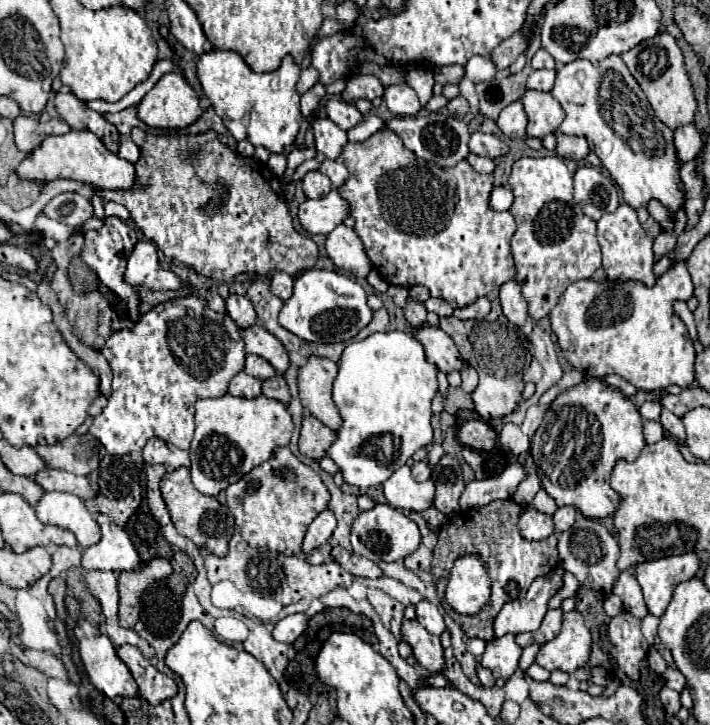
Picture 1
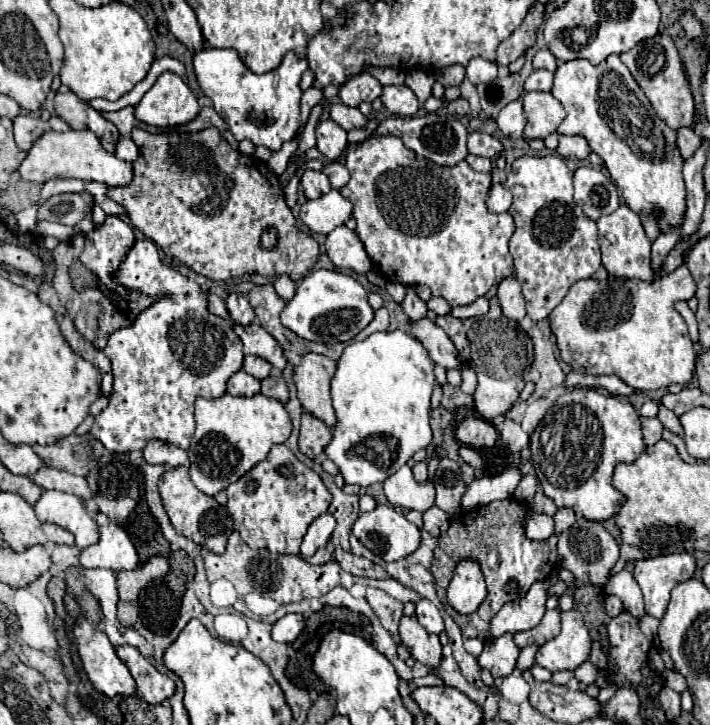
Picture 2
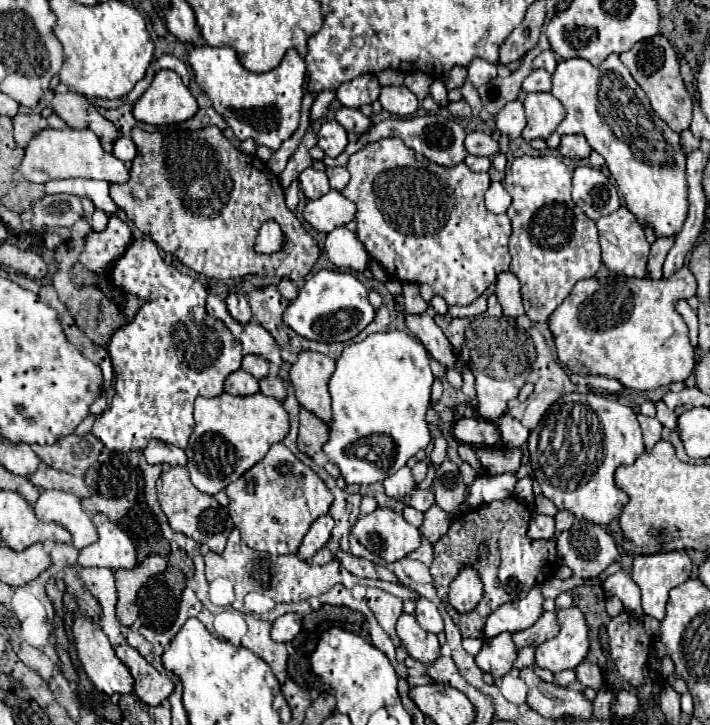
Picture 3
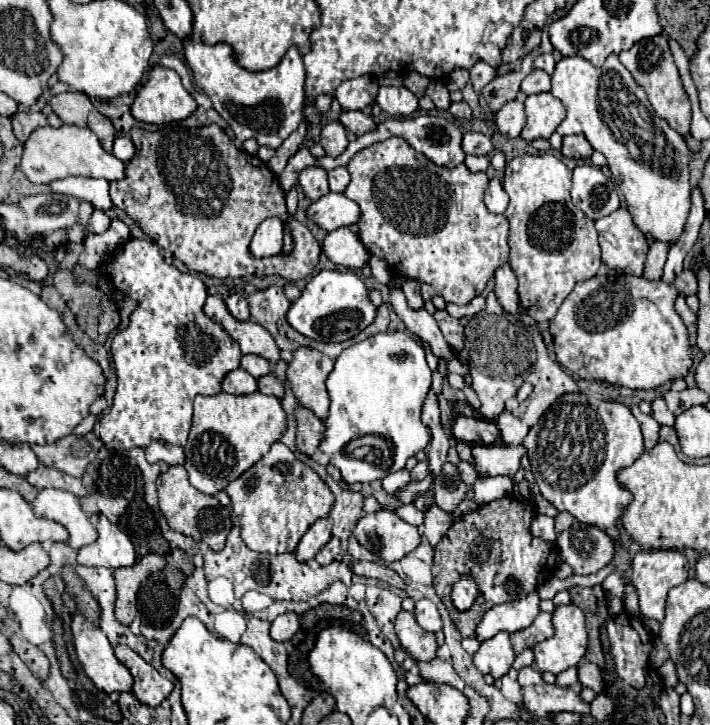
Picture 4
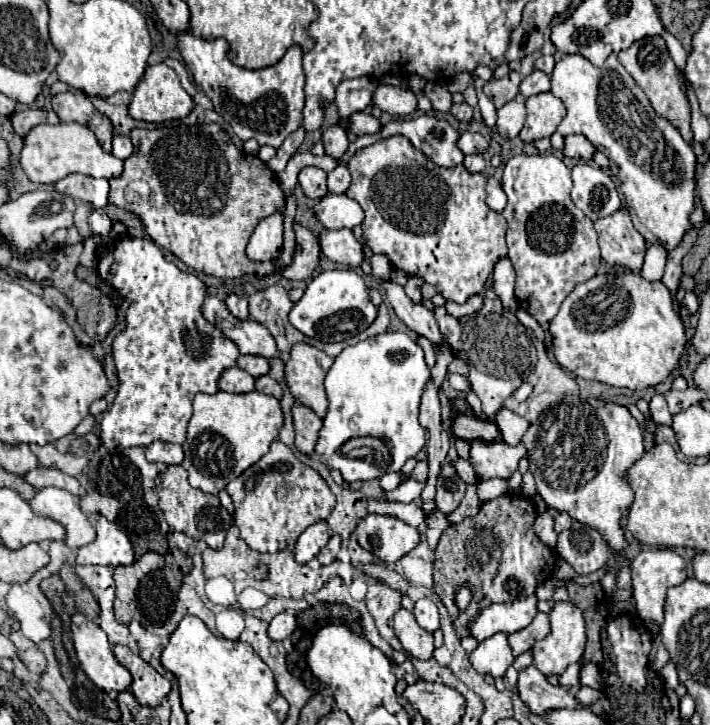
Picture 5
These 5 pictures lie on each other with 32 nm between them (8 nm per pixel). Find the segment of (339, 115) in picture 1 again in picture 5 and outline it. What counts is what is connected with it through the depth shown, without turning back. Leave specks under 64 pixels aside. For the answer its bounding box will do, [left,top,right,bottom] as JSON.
[348,112,380,136]

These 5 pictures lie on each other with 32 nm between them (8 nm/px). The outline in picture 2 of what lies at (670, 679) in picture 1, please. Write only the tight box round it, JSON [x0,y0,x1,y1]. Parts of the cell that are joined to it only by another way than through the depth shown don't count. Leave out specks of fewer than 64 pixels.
[664,670,686,692]

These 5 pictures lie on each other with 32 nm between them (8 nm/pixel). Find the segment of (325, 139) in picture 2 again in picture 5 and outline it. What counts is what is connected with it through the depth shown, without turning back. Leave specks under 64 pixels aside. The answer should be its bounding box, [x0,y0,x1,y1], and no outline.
[322,124,348,158]

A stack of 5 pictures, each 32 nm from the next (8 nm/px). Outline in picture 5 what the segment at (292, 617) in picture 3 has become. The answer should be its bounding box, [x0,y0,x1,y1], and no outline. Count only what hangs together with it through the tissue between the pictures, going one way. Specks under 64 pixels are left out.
[268,612,298,640]

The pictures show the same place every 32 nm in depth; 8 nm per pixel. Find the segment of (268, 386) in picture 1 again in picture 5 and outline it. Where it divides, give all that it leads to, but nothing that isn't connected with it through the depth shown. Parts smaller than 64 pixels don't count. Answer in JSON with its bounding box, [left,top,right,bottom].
[256,376,282,400]

